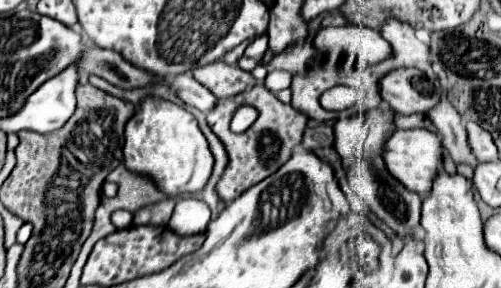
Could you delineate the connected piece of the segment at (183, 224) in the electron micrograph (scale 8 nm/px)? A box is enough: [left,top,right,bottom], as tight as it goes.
[168,198,210,236]

